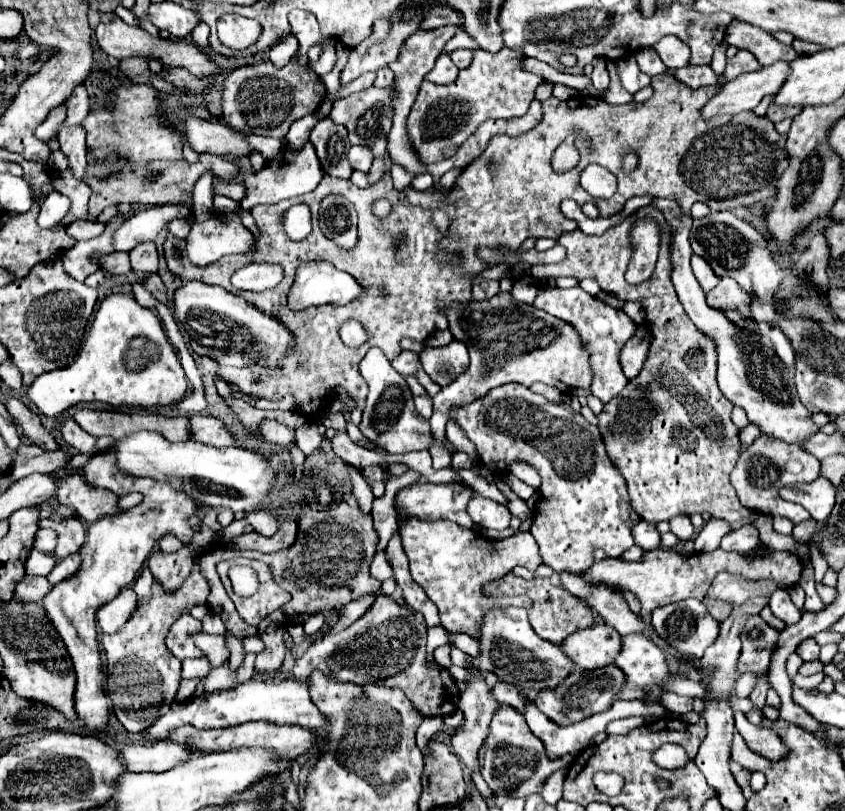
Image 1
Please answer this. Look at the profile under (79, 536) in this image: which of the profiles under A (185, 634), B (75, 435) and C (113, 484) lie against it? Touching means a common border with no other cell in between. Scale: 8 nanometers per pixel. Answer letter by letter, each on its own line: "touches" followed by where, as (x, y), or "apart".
A: apart
B: apart
C: touches (85, 539)

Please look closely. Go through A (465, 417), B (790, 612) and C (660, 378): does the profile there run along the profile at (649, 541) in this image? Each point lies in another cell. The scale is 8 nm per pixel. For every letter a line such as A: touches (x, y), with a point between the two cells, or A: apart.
A: touches (631, 531)
B: apart
C: touches (648, 522)

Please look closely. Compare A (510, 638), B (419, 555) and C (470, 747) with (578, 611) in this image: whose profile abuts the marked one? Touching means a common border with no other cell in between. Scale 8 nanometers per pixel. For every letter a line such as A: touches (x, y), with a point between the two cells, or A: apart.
A: touches (537, 635)
B: touches (507, 595)
C: apart

